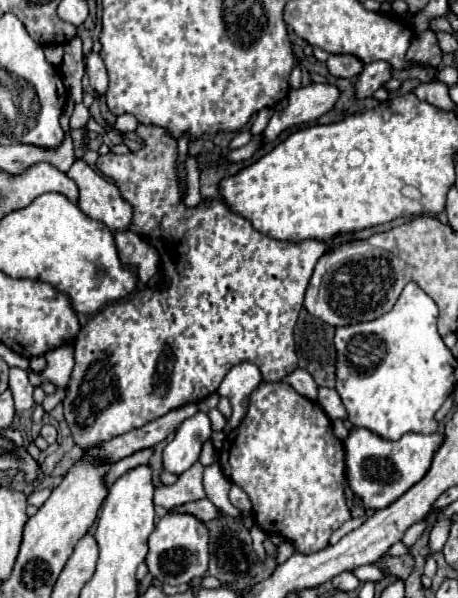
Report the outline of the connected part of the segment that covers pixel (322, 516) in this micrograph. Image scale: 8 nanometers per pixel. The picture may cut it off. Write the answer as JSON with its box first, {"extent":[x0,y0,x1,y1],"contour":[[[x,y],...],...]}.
{"extent":[220,382,350,554],"contour":[[[260,382],[250,396],[244,420],[226,434],[220,448],[222,472],[250,496],[258,526],[266,534],[276,532],[284,536],[298,552],[306,554],[326,548],[330,534],[350,518],[344,500],[344,444],[334,436],[330,426],[332,422],[318,402],[304,398],[290,384]]]}

